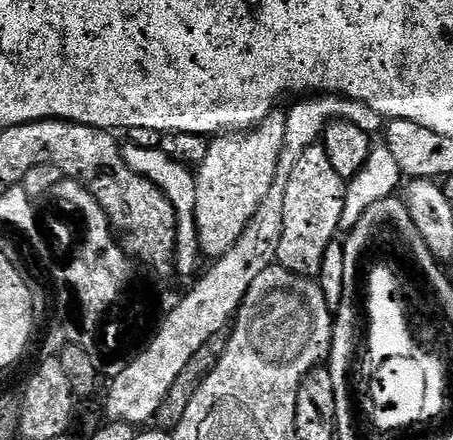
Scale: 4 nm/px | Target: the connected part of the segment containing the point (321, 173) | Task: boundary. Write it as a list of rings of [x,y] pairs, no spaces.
[[[315,143],[297,158],[293,174],[285,186],[285,206],[283,207],[283,233],[277,246],[275,259],[278,267],[308,278],[318,277],[323,265],[323,255],[340,231],[341,214],[345,209],[348,181],[333,170],[329,154],[322,143]]]

